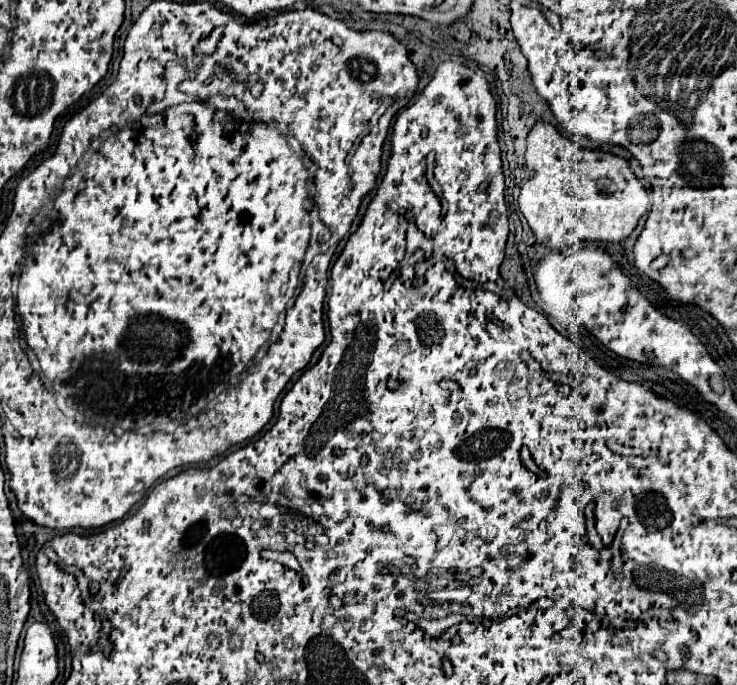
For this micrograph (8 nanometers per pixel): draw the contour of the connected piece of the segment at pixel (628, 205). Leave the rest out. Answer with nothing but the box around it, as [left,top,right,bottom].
[520,121,648,249]

